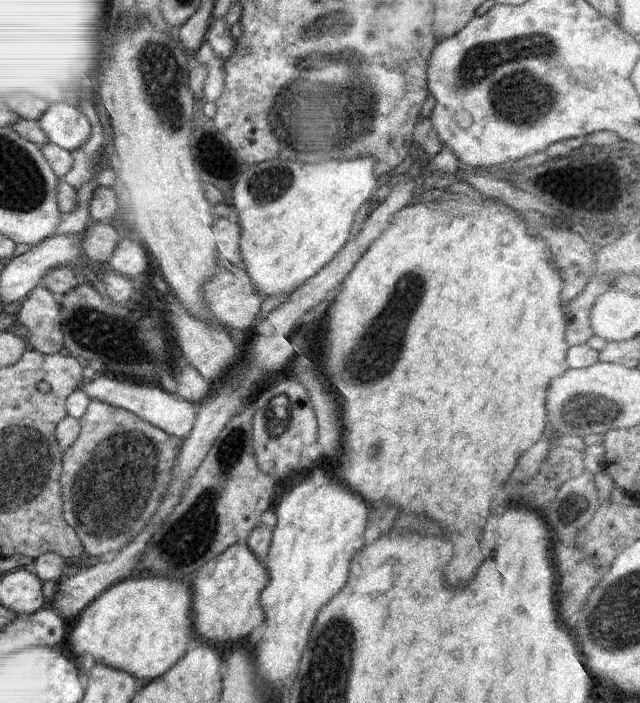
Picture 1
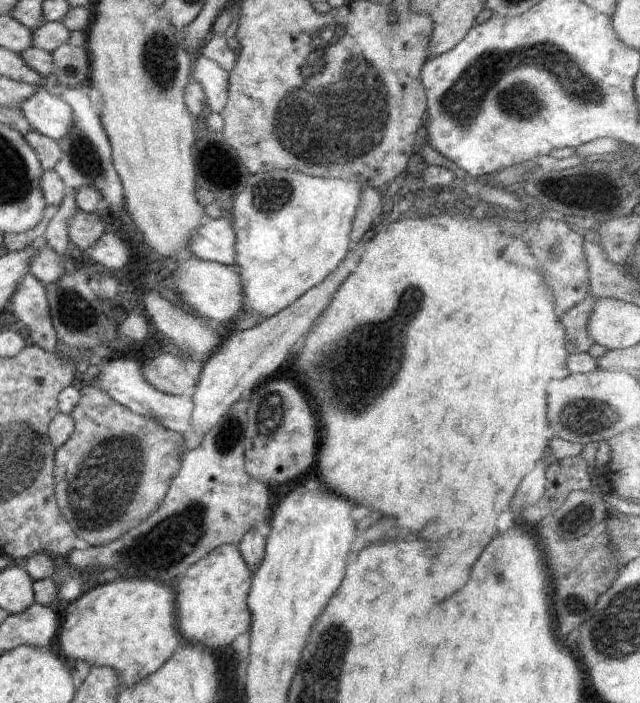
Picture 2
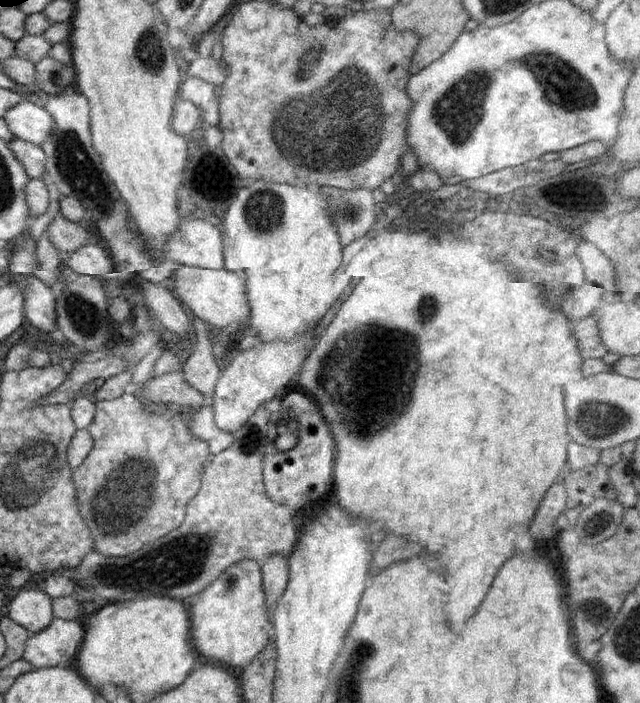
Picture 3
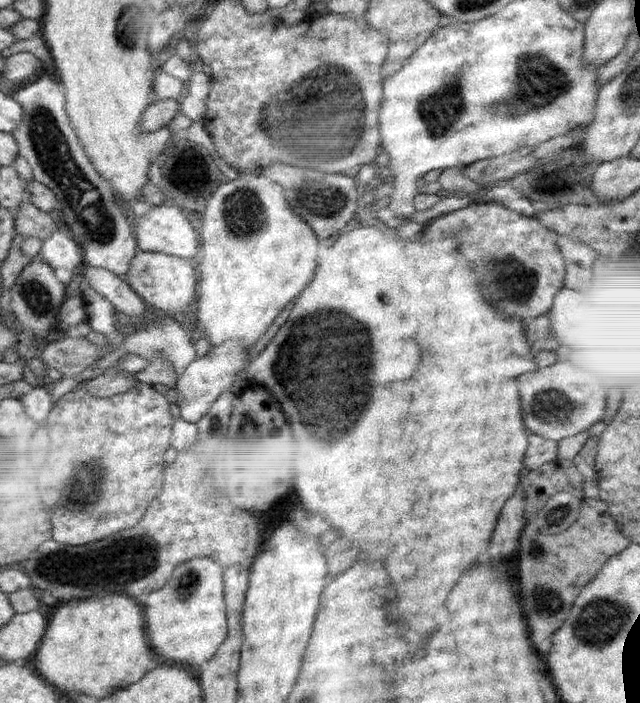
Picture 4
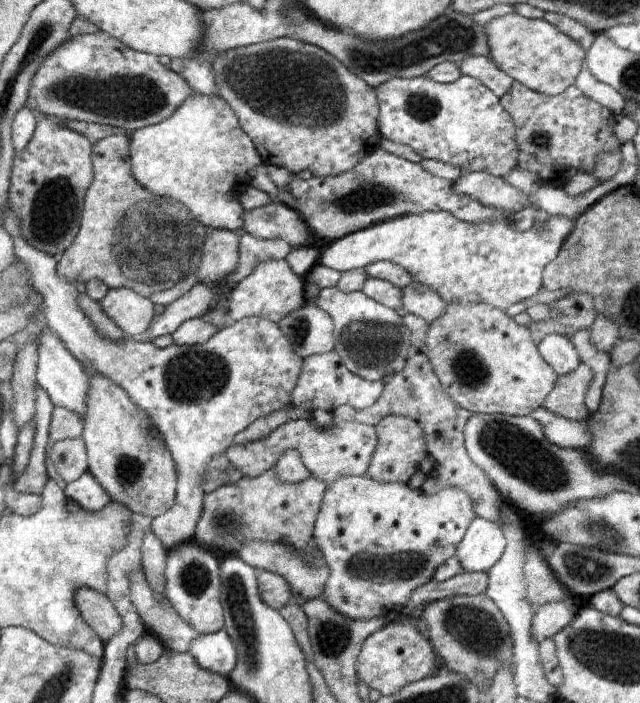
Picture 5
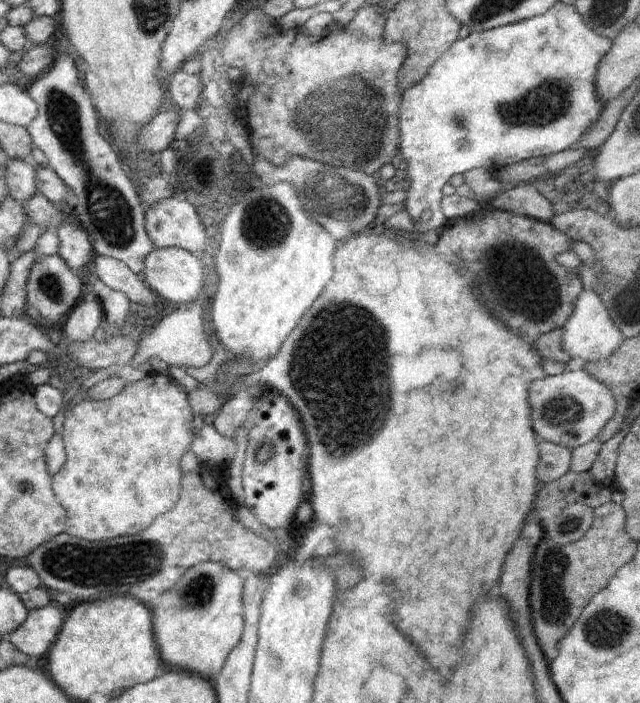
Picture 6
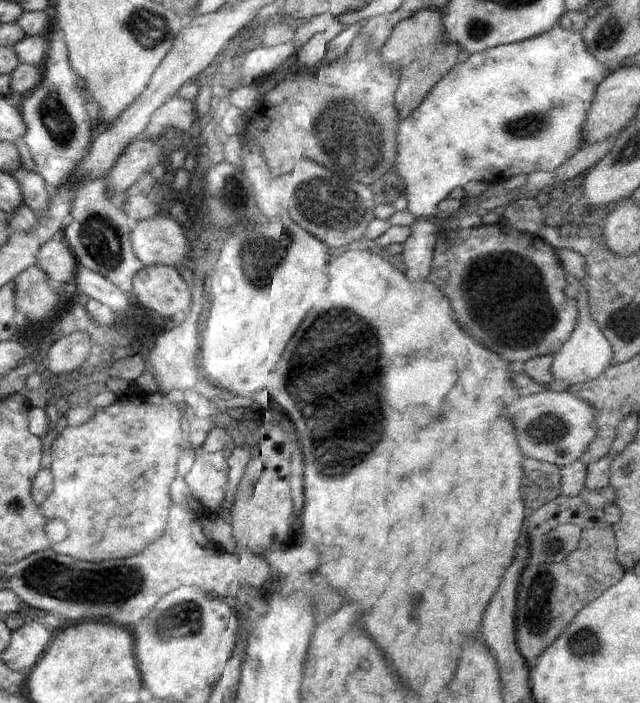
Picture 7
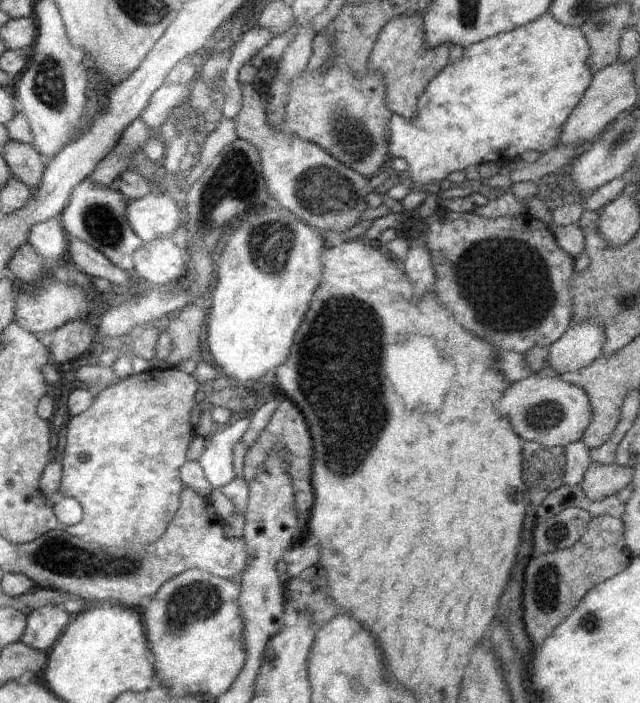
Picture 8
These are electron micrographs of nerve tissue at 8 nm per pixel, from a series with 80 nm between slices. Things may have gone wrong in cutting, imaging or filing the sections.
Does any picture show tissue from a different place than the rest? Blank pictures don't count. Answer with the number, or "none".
5

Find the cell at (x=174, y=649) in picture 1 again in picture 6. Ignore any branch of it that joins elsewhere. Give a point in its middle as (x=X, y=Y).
(x=109, y=644)

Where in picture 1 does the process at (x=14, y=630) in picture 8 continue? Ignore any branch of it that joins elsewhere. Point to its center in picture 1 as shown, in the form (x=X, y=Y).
(x=21, y=592)

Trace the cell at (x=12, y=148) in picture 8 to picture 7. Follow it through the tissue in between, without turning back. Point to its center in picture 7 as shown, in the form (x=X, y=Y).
(x=33, y=193)

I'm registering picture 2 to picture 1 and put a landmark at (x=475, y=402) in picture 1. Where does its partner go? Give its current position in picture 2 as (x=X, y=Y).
(x=480, y=408)

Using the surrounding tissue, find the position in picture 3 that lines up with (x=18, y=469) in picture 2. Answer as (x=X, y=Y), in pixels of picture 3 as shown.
(x=39, y=482)

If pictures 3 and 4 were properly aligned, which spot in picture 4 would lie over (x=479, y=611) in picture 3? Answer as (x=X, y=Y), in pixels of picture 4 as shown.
(x=440, y=601)

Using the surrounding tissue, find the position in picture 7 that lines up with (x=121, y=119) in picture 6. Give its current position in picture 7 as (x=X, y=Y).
(x=120, y=139)

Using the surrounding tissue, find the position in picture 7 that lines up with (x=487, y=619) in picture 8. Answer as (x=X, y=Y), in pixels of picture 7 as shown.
(x=475, y=634)

